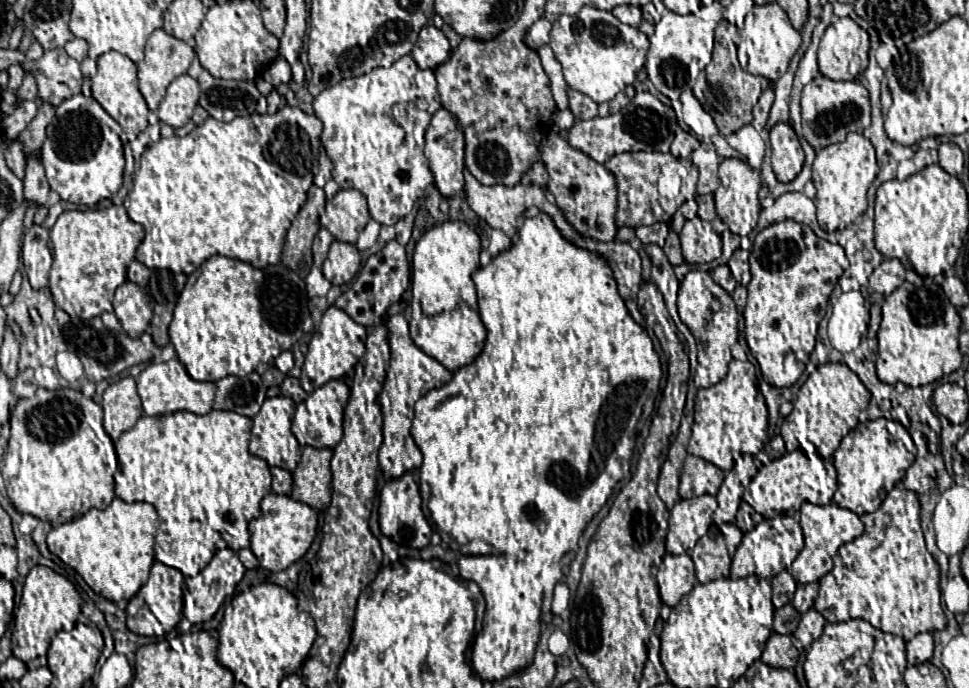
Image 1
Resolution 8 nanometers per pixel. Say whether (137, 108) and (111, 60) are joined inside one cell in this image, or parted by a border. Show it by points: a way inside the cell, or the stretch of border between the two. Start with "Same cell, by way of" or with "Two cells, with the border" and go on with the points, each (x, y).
Same cell, by way of (125, 84)

